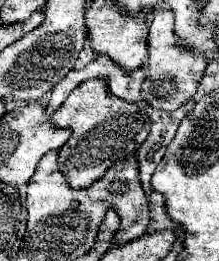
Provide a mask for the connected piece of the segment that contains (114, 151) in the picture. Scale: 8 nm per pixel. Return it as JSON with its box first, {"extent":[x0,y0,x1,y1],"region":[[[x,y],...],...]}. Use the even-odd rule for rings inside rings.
{"extent":[51,79,151,189],"region":[[[93,79],[81,83],[53,113],[51,121],[59,129],[71,129],[71,137],[59,149],[57,159],[57,165],[71,189],[89,187],[89,183],[97,181],[115,161],[135,153],[147,139],[151,127],[149,115],[143,107],[125,103],[123,99],[113,99],[113,95],[105,91],[105,85]]]}

